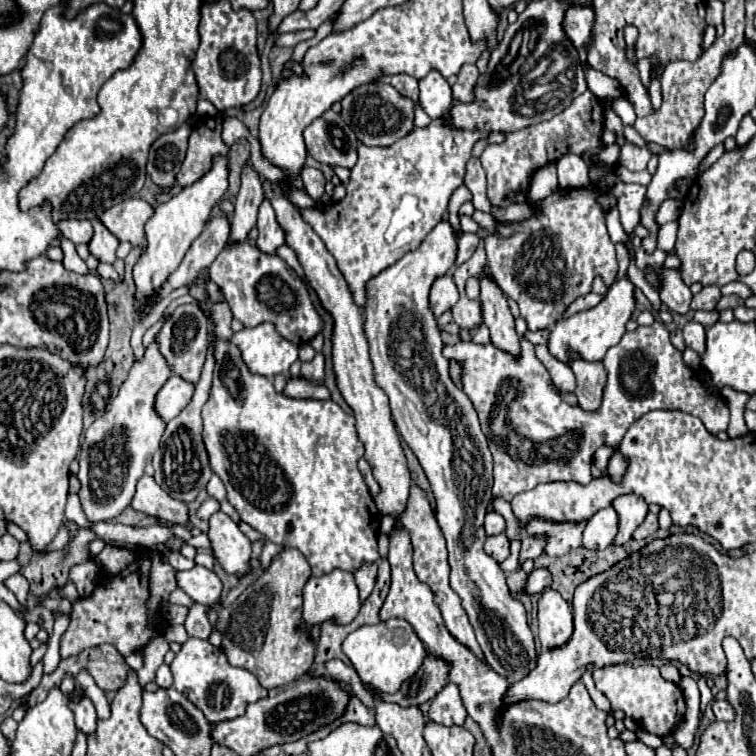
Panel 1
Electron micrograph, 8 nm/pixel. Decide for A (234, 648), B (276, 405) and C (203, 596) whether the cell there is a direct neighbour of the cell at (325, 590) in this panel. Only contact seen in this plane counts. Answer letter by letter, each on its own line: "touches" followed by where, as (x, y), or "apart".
A: touches (301, 605)
B: touches (332, 571)
C: apart

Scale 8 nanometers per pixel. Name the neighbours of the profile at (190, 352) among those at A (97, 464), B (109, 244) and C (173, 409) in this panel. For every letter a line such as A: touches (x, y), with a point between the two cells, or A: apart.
A: touches (164, 356)
B: apart
C: touches (183, 378)

